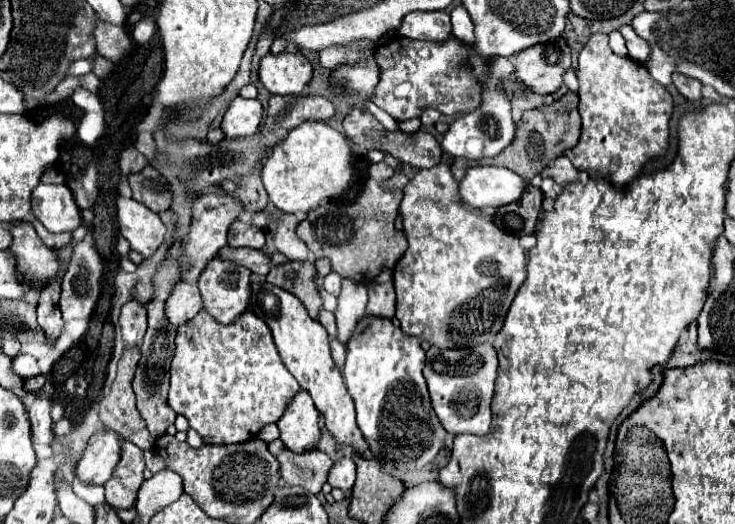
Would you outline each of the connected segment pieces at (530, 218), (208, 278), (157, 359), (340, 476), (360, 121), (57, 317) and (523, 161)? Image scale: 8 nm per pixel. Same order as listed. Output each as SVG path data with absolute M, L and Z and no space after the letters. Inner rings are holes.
M527 186L523 196L517 202L507 204L509 212L515 212L523 218L525 226L523 226L523 234L533 234L539 214L541 214L541 200L543 200L543 192L535 186Z
M213 258L199 278L203 308L221 324L233 324L245 314L251 300L249 270Z
M171 254L163 266L159 268L159 274L155 276L155 298L149 302L147 312L149 312L149 328L147 334L143 338L143 346L141 346L141 360L137 364L137 372L133 378L133 392L137 396L137 410L141 414L141 418L147 424L147 430L151 432L153 438L159 438L167 432L167 428L171 424L175 424L177 414L173 412L173 408L167 402L167 392L169 392L169 364L175 352L175 326L171 326L165 320L165 300L169 298L171 290L173 290L173 278L177 278L175 274L175 256Z
M343 456L337 462L333 462L331 470L329 470L329 484L333 488L341 488L345 492L351 492L353 484L355 484L355 462L351 460L351 456Z
M351 110L349 116L343 120L343 128L345 128L345 134L349 136L349 140L359 146L359 148L365 148L365 150L381 150L381 152L387 152L391 156L395 156L397 160L405 162L405 164L411 164L415 168L431 168L435 164L441 162L441 146L439 142L427 134L427 132L413 132L413 134L405 134L401 130L397 132L389 132L381 126L379 120L373 118L373 114L369 112L361 112L361 110Z
M61 276L55 278L55 282L51 282L51 286L47 286L47 292L43 290L39 306L37 306L37 316L39 316L39 326L45 332L47 344L55 344L55 340L59 338L65 322L59 310L59 292L61 292Z
M567 92L561 100L537 108L537 110L527 110L523 112L519 124L519 138L515 138L501 154L497 154L495 158L485 158L479 162L467 162L465 158L455 158L451 164L451 172L453 178L459 182L463 176L463 172L467 172L467 168L475 166L475 164L487 164L487 166L503 166L513 170L515 174L523 176L525 180L531 180L535 174L539 174L547 164L551 164L557 156L561 156L567 148L573 148L579 140L581 134L581 120L579 120L579 112L577 112L577 94L575 92Z

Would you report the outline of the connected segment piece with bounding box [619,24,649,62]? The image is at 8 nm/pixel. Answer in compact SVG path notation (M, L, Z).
M627 24L621 26L619 32L621 32L621 36L623 36L625 42L627 42L629 58L633 58L633 60L637 60L637 62L645 62L647 56L649 56L649 46L647 46L647 42L645 42L643 38L639 38L639 36L635 34L635 30L633 30L631 26L627 26Z

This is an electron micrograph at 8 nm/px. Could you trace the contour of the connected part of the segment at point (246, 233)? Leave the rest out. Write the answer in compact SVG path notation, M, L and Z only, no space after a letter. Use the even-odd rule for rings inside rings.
M235 220L229 226L227 240L229 240L229 246L233 246L233 248L245 246L245 248L261 250L265 246L265 232L261 228L257 228L257 226L251 226L249 222Z

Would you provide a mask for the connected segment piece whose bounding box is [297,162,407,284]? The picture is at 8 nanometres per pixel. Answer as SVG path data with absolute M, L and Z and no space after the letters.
M385 162L371 164L369 176L367 176L359 196L353 202L349 202L349 204L335 204L335 202L321 204L319 208L311 210L307 214L307 220L303 220L297 226L297 236L309 246L309 250L317 258L329 258L333 272L341 274L343 278L351 278L351 280L361 282L361 284L369 284L381 272L381 266L393 268L397 264L397 260L403 256L403 252L407 250L405 234L395 228L395 218L399 214L399 204L403 200L403 192L383 192L381 190L381 182L391 178L391 176L393 176L393 168L387 166Z

